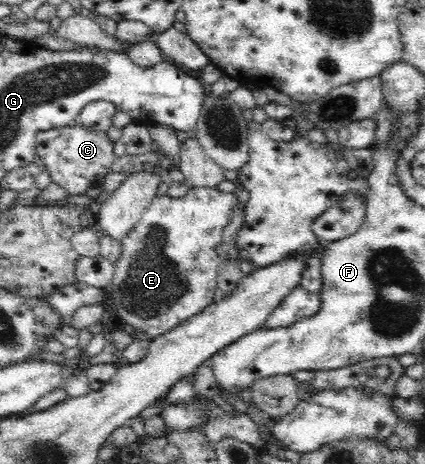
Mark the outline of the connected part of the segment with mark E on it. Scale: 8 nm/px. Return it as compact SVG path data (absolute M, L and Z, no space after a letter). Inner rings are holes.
M190 187L188 193L180 197L170 197L168 194L153 197L134 229L121 241L122 257L115 263L115 274L110 285L112 303L124 326L151 341L172 331L215 301L214 291L218 289L217 275L222 263L216 247L222 244L224 229L239 206L236 194L216 188Z

